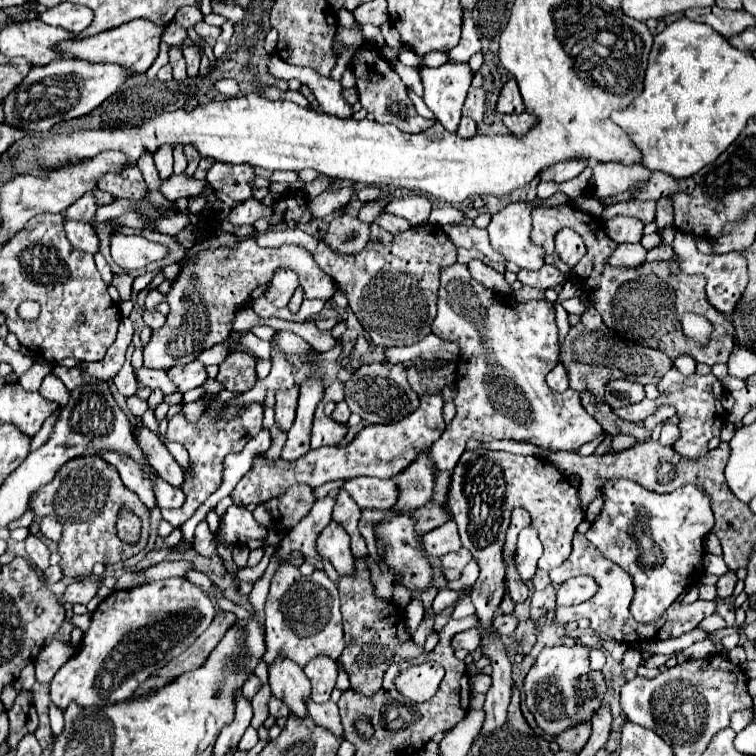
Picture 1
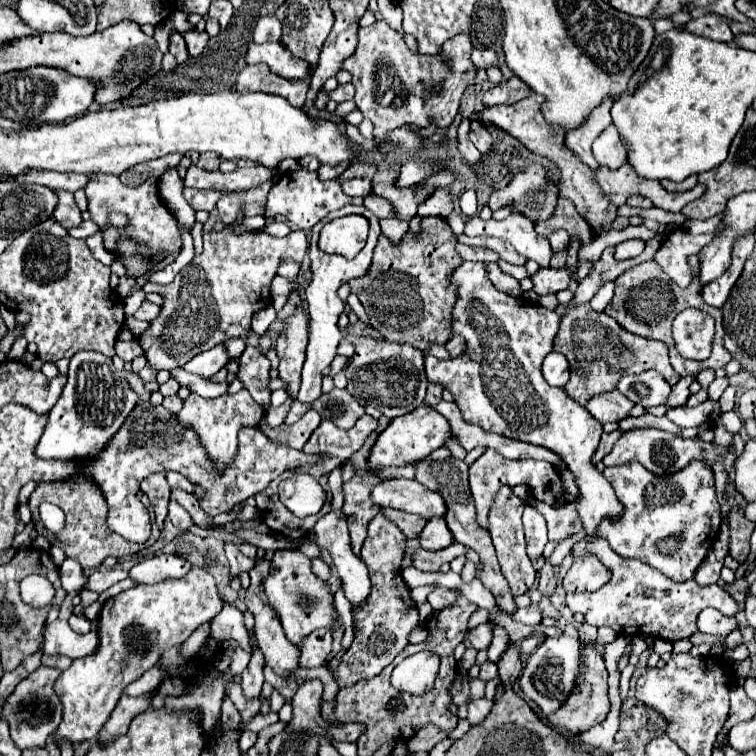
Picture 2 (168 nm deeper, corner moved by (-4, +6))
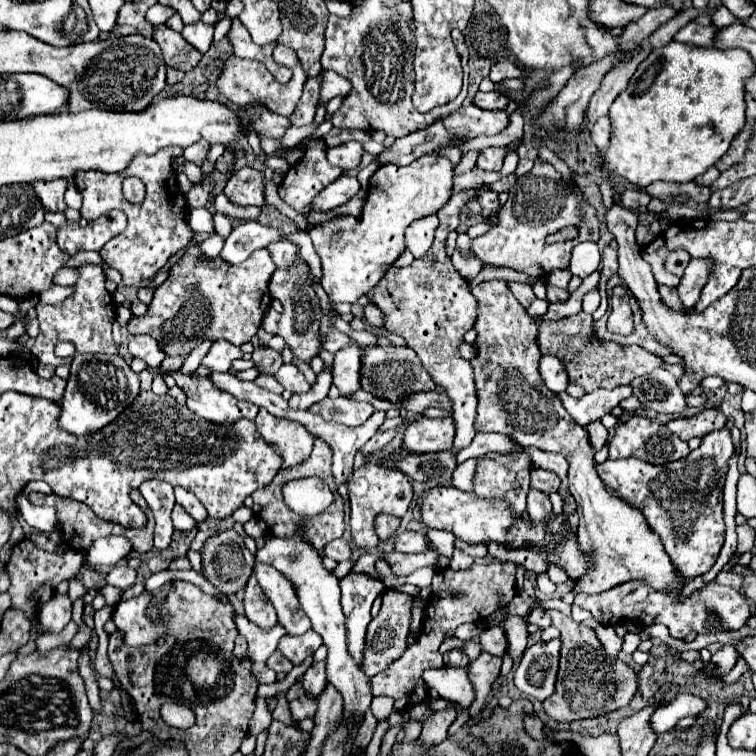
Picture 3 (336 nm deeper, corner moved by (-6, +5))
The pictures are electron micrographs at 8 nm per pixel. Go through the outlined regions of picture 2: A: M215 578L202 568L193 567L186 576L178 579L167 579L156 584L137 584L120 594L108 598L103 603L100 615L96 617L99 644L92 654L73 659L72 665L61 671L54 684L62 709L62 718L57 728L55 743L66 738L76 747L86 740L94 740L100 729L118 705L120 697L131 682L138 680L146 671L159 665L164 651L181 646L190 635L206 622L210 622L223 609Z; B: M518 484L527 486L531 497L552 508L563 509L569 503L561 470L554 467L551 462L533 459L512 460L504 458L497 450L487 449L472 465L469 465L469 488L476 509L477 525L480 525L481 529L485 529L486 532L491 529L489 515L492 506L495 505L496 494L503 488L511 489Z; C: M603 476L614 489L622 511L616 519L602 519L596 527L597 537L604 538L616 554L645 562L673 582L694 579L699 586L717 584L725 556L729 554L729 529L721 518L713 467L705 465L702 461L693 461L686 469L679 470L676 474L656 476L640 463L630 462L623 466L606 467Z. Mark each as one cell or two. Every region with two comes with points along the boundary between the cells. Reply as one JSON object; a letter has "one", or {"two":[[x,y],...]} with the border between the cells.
{"A":"one","B":"one","C":{"two":[[724,520],[706,556],[693,574],[693,578]]}}

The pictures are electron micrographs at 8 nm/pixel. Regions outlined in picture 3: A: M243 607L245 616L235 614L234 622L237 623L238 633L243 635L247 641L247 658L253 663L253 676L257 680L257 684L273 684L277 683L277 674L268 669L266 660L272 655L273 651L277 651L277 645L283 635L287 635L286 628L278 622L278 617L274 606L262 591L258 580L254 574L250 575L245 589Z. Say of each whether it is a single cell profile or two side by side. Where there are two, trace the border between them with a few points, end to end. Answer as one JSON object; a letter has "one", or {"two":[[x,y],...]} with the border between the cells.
{"A":{"two":[[244,616],[262,628],[277,622]]}}

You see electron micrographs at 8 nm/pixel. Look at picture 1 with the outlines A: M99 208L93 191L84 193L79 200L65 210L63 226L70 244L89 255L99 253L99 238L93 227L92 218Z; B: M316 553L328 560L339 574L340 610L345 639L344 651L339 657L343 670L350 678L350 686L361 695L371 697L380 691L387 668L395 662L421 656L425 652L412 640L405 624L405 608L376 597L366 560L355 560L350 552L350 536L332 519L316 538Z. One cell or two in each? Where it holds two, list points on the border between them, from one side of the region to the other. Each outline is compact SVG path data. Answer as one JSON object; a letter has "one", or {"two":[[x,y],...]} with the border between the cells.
{"A":{"two":[[64,215],[72,219],[91,222]]},"B":{"two":[[355,560],[354,570],[349,575],[339,576]]}}

